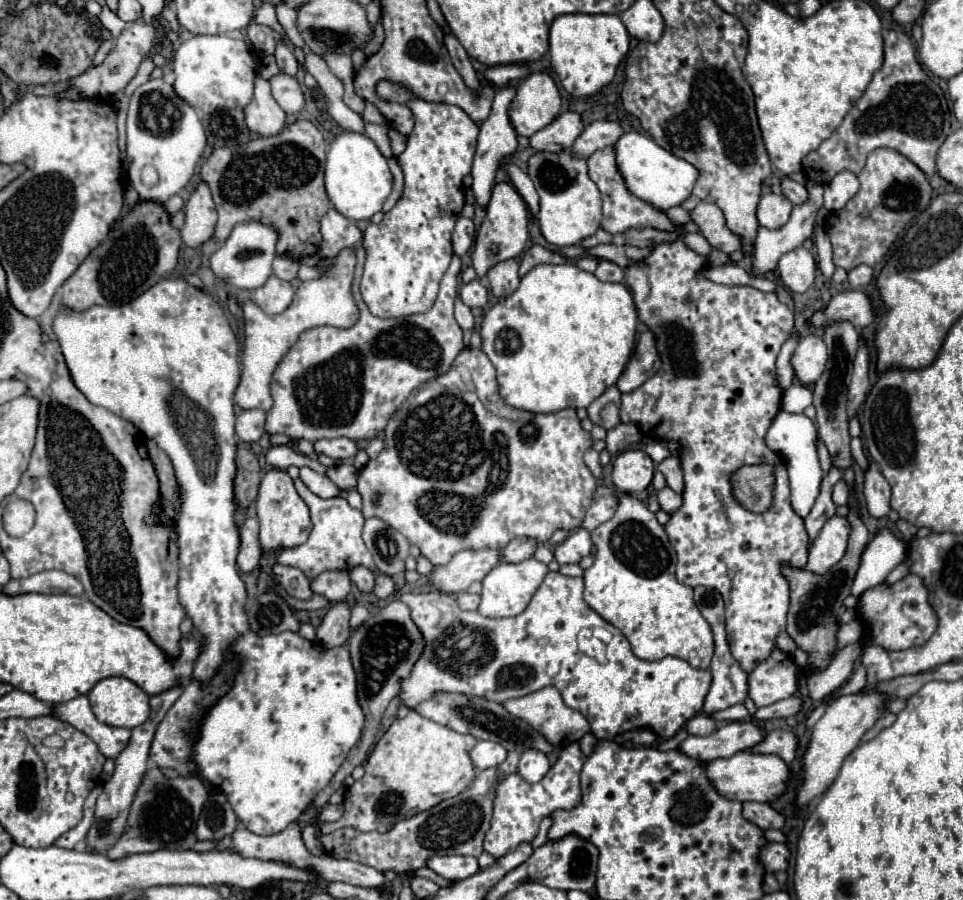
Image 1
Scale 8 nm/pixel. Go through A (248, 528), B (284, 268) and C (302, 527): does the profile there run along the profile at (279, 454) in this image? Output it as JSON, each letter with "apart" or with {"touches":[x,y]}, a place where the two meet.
{"A":"apart","B":"apart","C":{"touches":[277,468]}}

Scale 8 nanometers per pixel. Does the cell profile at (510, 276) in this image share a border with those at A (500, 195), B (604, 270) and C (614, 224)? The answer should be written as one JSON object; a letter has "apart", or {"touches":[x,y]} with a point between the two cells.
{"A":{"touches":[497,263]},"B":"apart","C":"apart"}

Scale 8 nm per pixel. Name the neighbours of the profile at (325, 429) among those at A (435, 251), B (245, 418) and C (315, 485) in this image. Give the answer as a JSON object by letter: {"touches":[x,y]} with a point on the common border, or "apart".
{"A":{"touches":[403,316]},"B":{"touches":[264,421]},"C":"apart"}

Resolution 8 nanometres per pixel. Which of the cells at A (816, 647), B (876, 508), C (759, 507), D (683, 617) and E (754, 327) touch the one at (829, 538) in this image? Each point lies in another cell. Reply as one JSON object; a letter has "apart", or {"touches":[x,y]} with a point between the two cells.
{"A":{"touches":[843,554]},"B":"apart","C":"apart","D":"apart","E":{"touches":[807,556]}}

